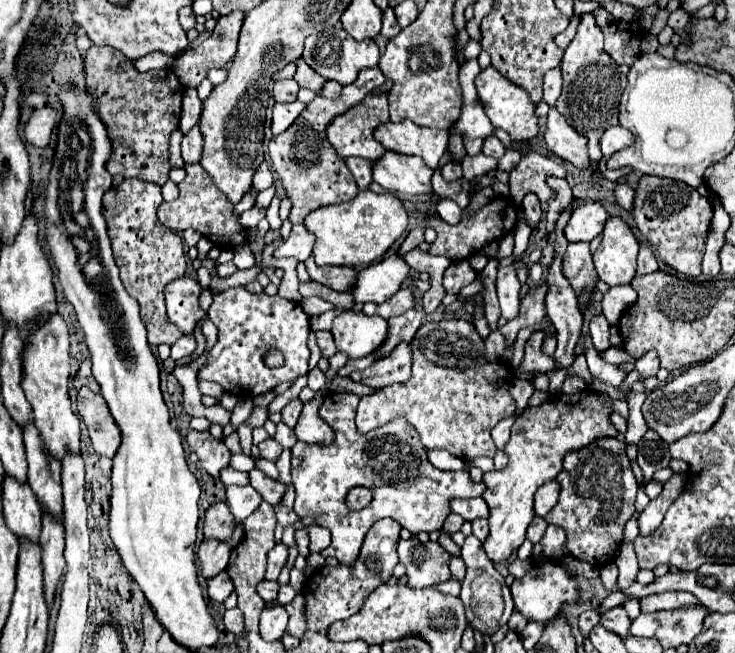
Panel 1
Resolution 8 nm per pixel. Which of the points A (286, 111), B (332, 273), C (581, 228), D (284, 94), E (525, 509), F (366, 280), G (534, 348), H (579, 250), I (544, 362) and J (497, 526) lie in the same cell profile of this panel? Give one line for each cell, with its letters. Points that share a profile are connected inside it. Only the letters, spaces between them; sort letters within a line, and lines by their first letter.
A
B
C
D
E J
F
G I
H

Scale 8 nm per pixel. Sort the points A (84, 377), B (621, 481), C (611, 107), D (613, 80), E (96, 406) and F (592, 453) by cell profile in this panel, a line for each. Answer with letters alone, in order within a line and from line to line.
A
B F
C D
E

